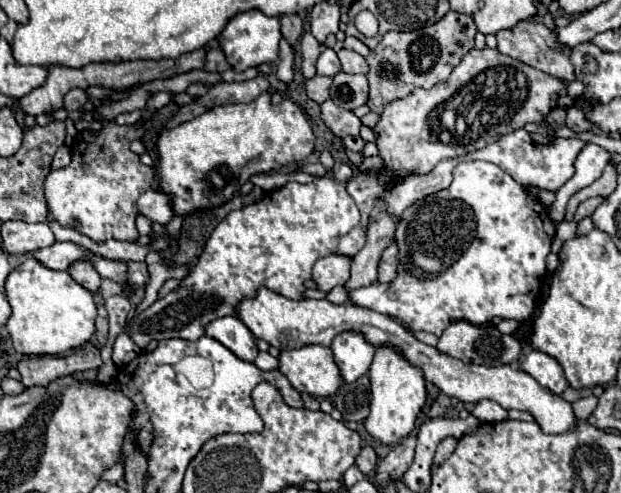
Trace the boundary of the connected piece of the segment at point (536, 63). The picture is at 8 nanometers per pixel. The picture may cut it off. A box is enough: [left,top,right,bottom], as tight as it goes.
[497,21,575,81]

